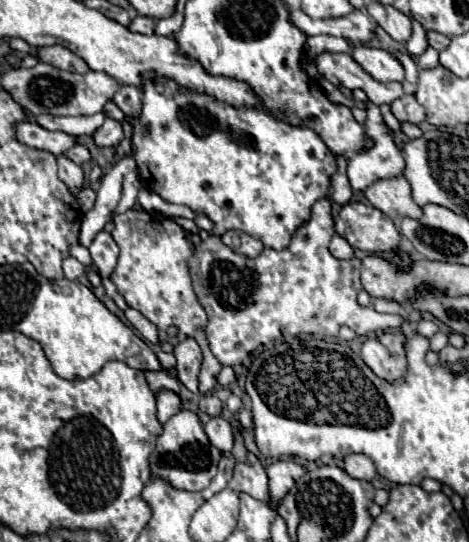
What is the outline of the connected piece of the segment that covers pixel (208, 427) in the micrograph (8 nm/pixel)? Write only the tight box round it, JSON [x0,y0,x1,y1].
[203,416,233,452]

